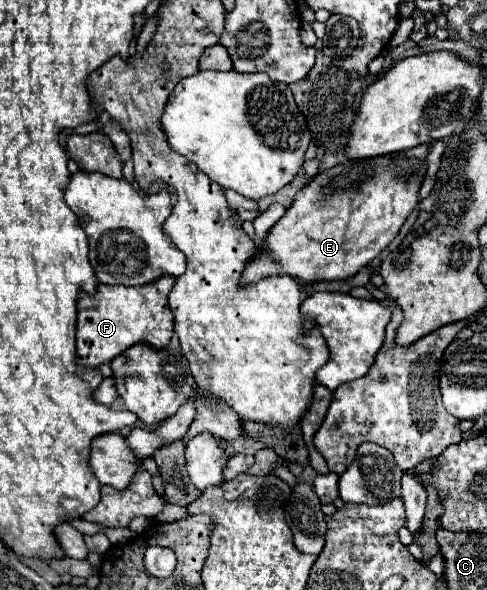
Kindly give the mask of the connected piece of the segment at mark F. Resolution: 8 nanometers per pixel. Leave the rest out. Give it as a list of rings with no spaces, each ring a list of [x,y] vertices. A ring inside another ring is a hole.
[[[163,276],[147,286],[105,286],[99,284],[95,294],[79,292],[77,298],[76,355],[79,366],[97,368],[135,344],[149,344],[157,350],[165,348],[175,334],[173,312],[167,296],[175,278]]]

